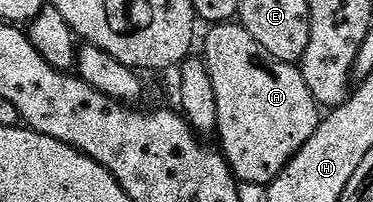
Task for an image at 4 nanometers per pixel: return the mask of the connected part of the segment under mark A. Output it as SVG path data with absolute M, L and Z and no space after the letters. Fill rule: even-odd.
M239 22L215 24L205 36L203 59L219 105L219 151L242 185L268 186L315 134L323 119L297 64L271 59Z

